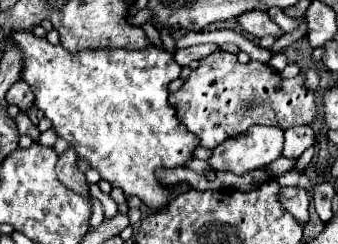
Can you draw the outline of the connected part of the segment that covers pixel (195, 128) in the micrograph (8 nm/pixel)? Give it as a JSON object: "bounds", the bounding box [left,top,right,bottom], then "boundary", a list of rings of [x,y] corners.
{"bounds":[170,51,316,149],"boundary":[[[216,51],[202,59],[190,73],[188,81],[170,95],[170,103],[176,109],[178,121],[198,137],[198,143],[206,149],[214,149],[228,137],[242,135],[250,125],[274,125],[290,129],[294,125],[308,125],[316,121],[316,103],[310,89],[304,85],[304,77],[284,79],[270,65],[250,61],[242,65],[236,55]]]}

